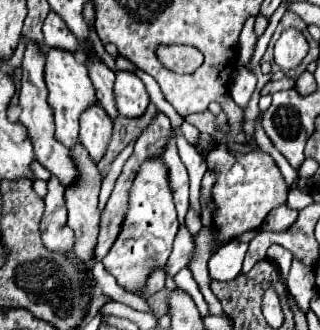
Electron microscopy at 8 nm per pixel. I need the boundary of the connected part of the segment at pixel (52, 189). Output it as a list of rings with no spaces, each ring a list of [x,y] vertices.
[[[49,178],[45,196],[45,214],[41,218],[41,236],[47,250],[71,256],[75,246],[75,234],[67,226],[67,210],[63,198],[63,184],[57,178]]]

